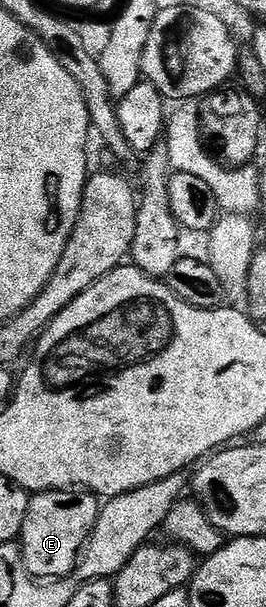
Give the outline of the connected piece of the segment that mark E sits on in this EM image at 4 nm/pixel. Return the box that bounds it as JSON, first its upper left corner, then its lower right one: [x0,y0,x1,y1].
[19,489,100,579]

